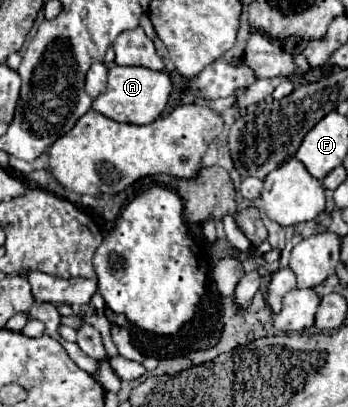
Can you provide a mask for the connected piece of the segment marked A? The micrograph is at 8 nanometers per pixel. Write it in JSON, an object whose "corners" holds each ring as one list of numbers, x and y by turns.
{"corners":[[121,67,109,69,109,83,105,93,93,99,93,109,119,123,147,125,153,123,167,105,171,93,171,79,167,71,151,71,145,67]]}

